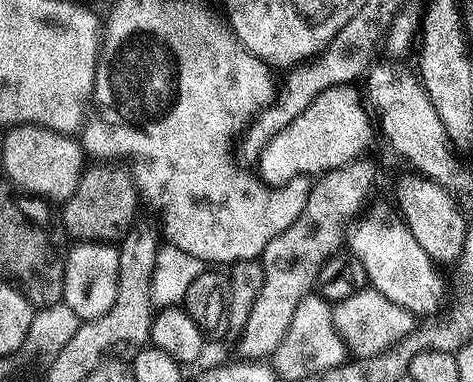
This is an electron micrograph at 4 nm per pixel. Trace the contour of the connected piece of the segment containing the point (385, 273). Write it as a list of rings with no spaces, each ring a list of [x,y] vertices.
[[[377,205],[366,217],[358,216],[352,222],[347,233],[348,252],[353,253],[359,263],[363,263],[363,271],[367,271],[371,288],[387,295],[391,303],[399,303],[399,307],[411,311],[418,318],[432,318],[442,312],[445,277],[437,270],[440,269],[438,262],[433,261],[423,247],[419,247],[415,235],[411,235],[404,221],[395,215],[392,208],[389,209]]]

